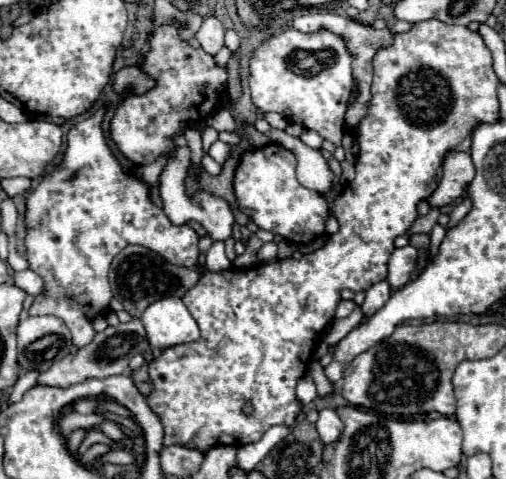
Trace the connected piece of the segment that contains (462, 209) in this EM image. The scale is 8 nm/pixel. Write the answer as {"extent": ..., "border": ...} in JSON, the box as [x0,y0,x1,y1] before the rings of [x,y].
{"extent":[446,198,472,230],"border":[[[464,198],[464,200],[450,212],[450,222],[448,222],[446,230],[448,230],[448,228],[454,228],[454,226],[456,226],[456,224],[470,212],[470,206],[472,206],[472,202],[470,202],[468,198]]]}

